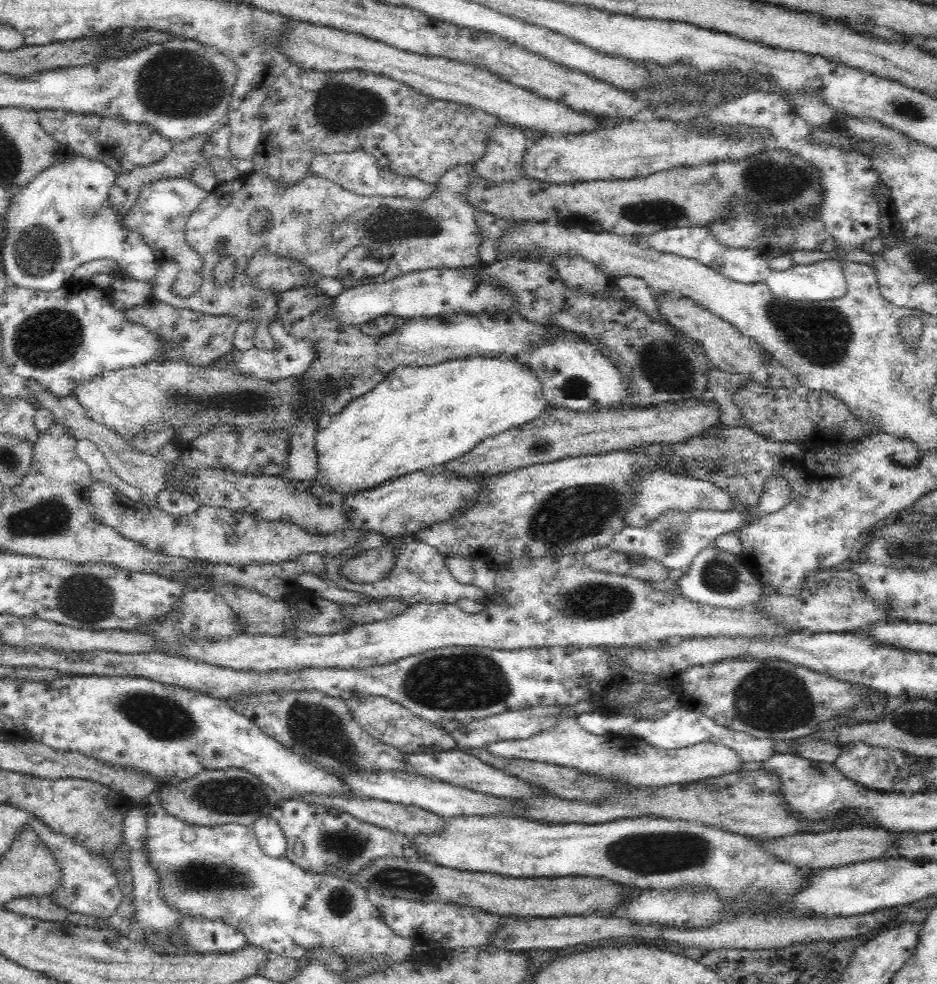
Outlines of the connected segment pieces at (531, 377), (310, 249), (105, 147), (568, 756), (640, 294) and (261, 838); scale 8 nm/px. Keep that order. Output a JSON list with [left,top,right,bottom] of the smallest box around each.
[[312,357,546,497],[150,164,484,350],[38,110,173,175],[484,713,744,787],[616,275,668,323],[252,816,286,858]]

